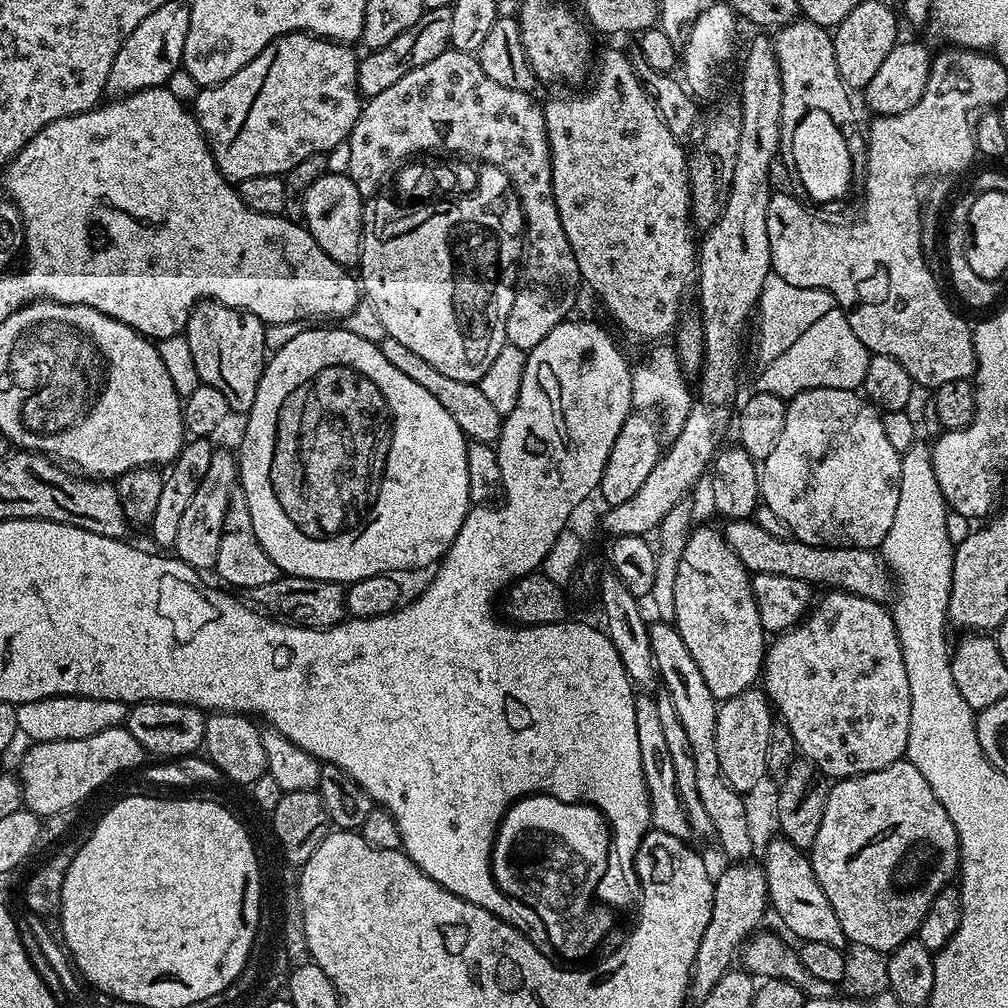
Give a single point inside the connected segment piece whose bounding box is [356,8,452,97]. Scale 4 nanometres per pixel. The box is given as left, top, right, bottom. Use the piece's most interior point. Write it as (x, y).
(430, 36)

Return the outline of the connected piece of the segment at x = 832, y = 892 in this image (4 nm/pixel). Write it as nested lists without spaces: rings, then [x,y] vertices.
[[[907,758],[894,762],[882,770],[874,770],[870,774],[861,776],[848,776],[844,780],[836,780],[833,788],[827,789],[824,798],[824,813],[822,814],[822,826],[818,826],[818,838],[814,838],[810,849],[810,859],[812,869],[818,878],[818,886],[826,894],[830,906],[834,906],[834,914],[838,914],[838,926],[842,926],[845,941],[861,945],[869,953],[881,952],[887,954],[892,952],[902,942],[913,939],[919,933],[922,926],[922,918],[930,910],[937,894],[946,887],[951,876],[952,879],[957,875],[960,866],[960,839],[954,830],[954,822],[950,822],[950,814],[938,802],[934,790],[930,790],[930,782],[918,774],[918,770]]]

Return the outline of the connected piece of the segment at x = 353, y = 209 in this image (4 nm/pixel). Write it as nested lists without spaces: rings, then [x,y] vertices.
[[[328,172],[320,176],[305,192],[302,192],[304,200],[304,219],[308,232],[338,262],[346,269],[359,265],[360,262],[360,238],[364,234],[364,205],[365,197],[358,194],[358,186],[354,186],[352,179],[347,174],[340,176],[336,172]]]

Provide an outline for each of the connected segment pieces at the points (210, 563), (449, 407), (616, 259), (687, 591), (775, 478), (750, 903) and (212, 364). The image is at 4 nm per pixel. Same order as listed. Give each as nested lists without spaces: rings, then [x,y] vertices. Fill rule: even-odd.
[[[217,447],[212,454],[212,465],[206,470],[206,478],[194,490],[194,498],[190,498],[190,506],[182,514],[178,521],[178,534],[174,534],[174,542],[171,547],[177,560],[186,562],[186,566],[196,569],[204,574],[215,569],[218,562],[218,546],[224,533],[224,513],[230,500],[230,493],[238,480],[238,460],[226,449]]]
[[[386,335],[379,345],[382,354],[386,354],[386,362],[390,362],[390,366],[402,370],[402,374],[406,374],[406,378],[418,382],[418,386],[430,390],[430,394],[434,394],[434,398],[438,398],[438,403],[446,409],[446,414],[450,414],[450,418],[454,418],[454,422],[458,422],[458,426],[469,441],[495,445],[496,441],[500,439],[502,418],[498,414],[498,410],[494,410],[491,402],[483,396],[479,383],[467,384],[458,382],[458,378],[438,374],[438,370],[434,370],[434,366],[430,366],[430,362],[426,362],[420,355],[414,354],[414,350],[402,346],[402,342],[398,342],[398,338],[393,336]]]
[[[608,52],[604,56],[604,61],[600,64],[600,73],[596,76],[596,89],[588,93],[586,96],[576,96],[573,100],[552,100],[549,104],[543,105],[544,125],[548,131],[548,149],[552,155],[552,193],[556,199],[558,206],[558,214],[562,218],[562,230],[566,230],[566,238],[570,242],[570,250],[574,250],[574,262],[578,262],[578,270],[580,271],[580,279],[585,285],[588,284],[594,291],[600,295],[609,312],[630,332],[668,332],[671,333],[677,327],[678,319],[676,315],[680,312],[680,299],[684,296],[684,287],[688,284],[688,279],[693,279],[694,271],[698,266],[698,252],[694,245],[694,240],[688,237],[688,222],[690,223],[690,177],[689,177],[689,157],[685,154],[681,141],[674,135],[670,134],[670,130],[666,126],[666,122],[660,117],[660,111],[657,110],[656,104],[652,97],[649,96],[647,88],[640,83],[640,77],[637,76],[633,61],[627,60],[620,52]]]
[[[695,528],[687,533],[685,548],[681,554],[684,564],[678,562],[674,579],[674,623],[678,634],[682,634],[682,642],[686,642],[686,650],[690,650],[690,658],[698,662],[698,670],[702,670],[702,679],[706,681],[710,694],[714,694],[717,702],[723,702],[753,687],[761,679],[766,633],[758,618],[758,606],[752,593],[753,577],[744,580],[749,571],[745,569],[740,572],[740,567],[744,564],[736,564],[739,556],[728,544],[725,533],[720,528]]]
[[[814,388],[806,389],[804,392],[798,393],[794,397],[796,403],[796,412],[788,410],[785,414],[784,425],[782,426],[781,436],[777,440],[777,444],[773,448],[770,457],[770,464],[772,464],[772,512],[789,528],[791,535],[802,543],[825,545],[825,546],[851,546],[854,548],[865,549],[879,549],[881,546],[876,543],[876,540],[882,544],[883,539],[886,538],[887,532],[891,526],[888,520],[894,522],[895,512],[892,510],[892,504],[898,506],[899,490],[892,492],[892,484],[859,484],[855,480],[855,476],[859,472],[900,472],[901,453],[892,456],[894,446],[888,448],[890,441],[886,436],[886,430],[880,432],[883,428],[883,422],[876,424],[880,418],[881,413],[878,411],[877,405],[869,402],[859,391],[850,389],[832,389],[832,388]]]
[[[736,862],[724,873],[715,877],[714,906],[710,926],[706,926],[706,934],[702,934],[702,942],[698,946],[698,954],[690,969],[690,988],[697,997],[703,998],[715,986],[718,978],[722,978],[733,967],[732,958],[739,951],[740,945],[761,927],[764,920],[764,908],[769,907],[768,883],[764,877],[764,869],[756,862]]]
[[[204,298],[188,313],[186,335],[190,354],[194,354],[194,370],[198,370],[201,384],[214,386],[214,390],[226,394],[228,407],[233,413],[247,414],[254,406],[254,394],[258,394],[258,382],[264,373],[266,347],[264,344],[265,323],[254,314],[241,312],[211,298]]]

